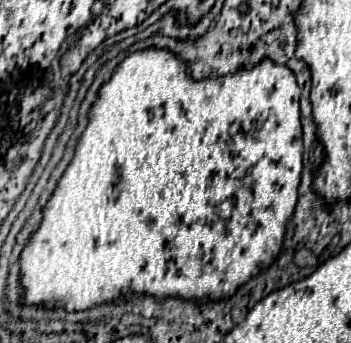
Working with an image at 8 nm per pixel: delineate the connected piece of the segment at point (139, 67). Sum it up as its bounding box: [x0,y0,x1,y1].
[19,47,303,311]

